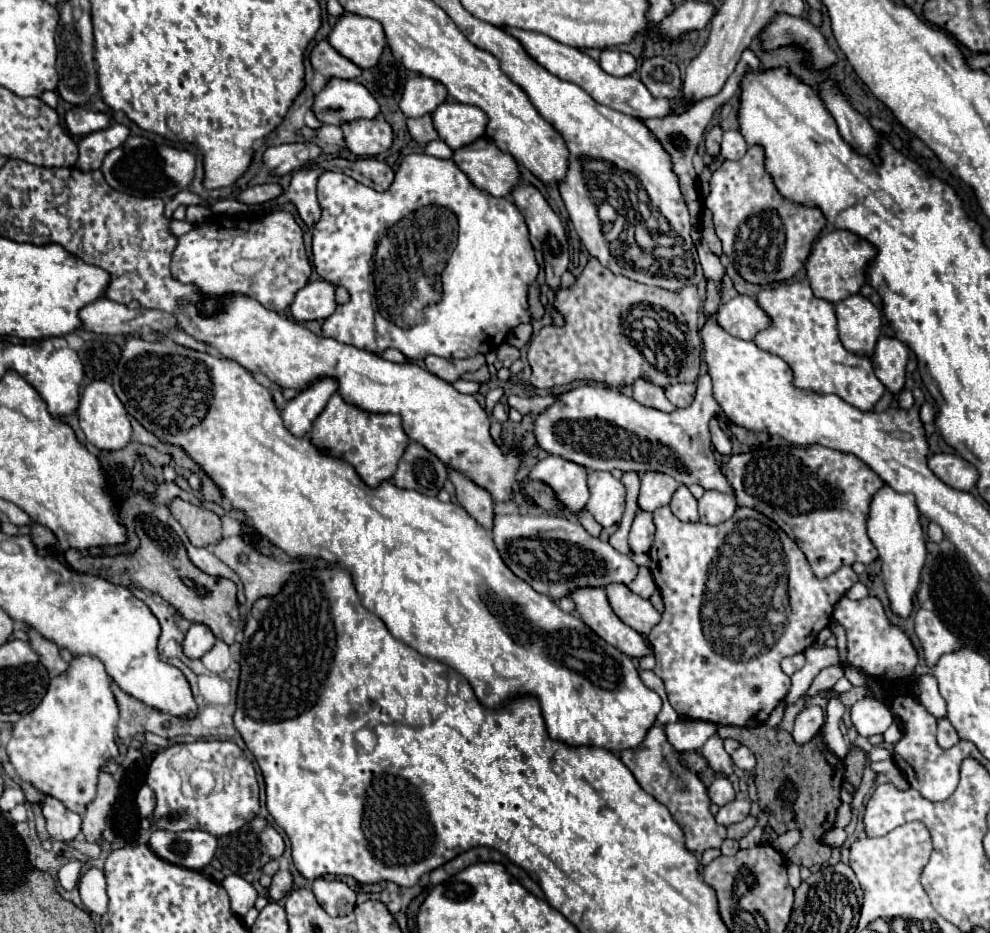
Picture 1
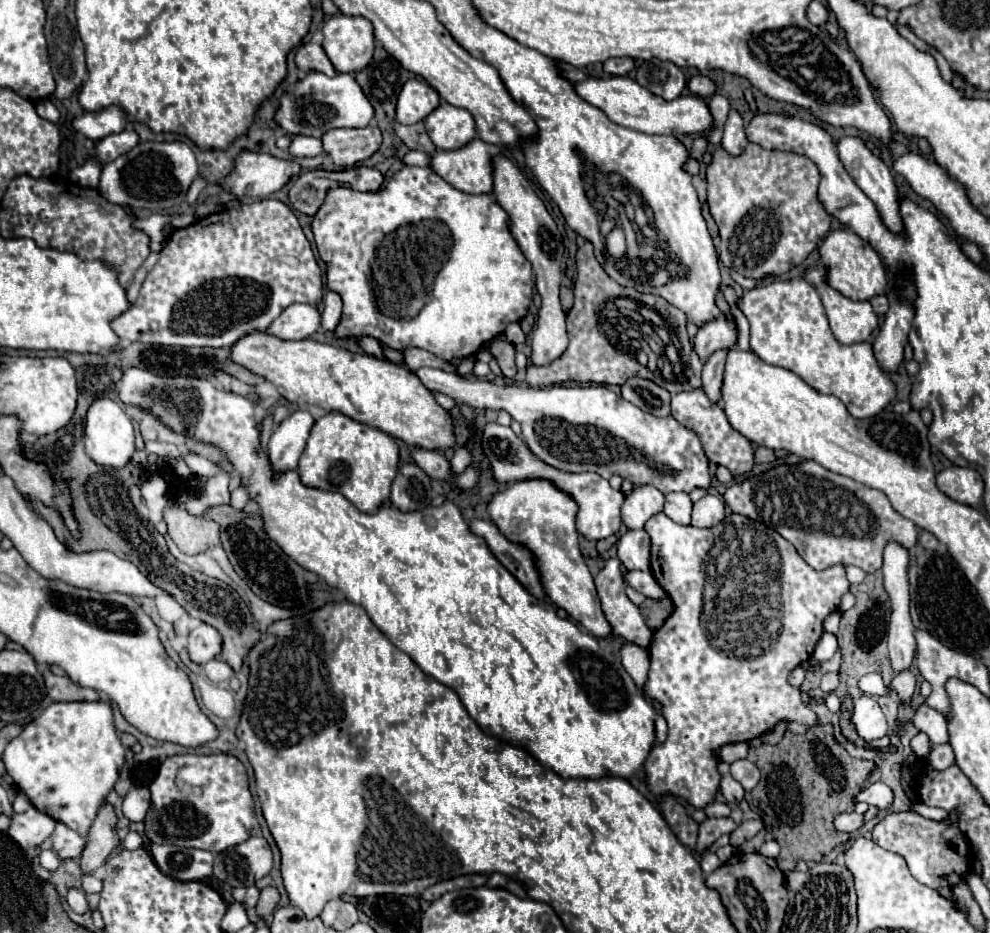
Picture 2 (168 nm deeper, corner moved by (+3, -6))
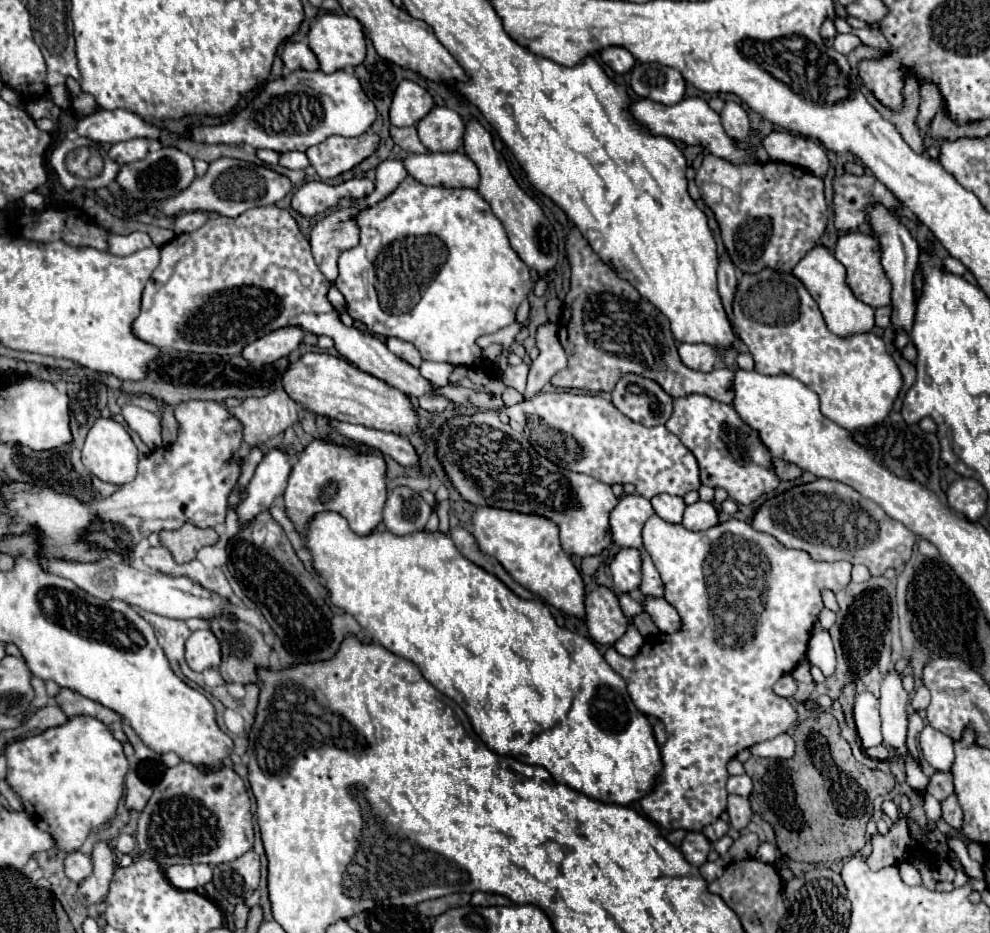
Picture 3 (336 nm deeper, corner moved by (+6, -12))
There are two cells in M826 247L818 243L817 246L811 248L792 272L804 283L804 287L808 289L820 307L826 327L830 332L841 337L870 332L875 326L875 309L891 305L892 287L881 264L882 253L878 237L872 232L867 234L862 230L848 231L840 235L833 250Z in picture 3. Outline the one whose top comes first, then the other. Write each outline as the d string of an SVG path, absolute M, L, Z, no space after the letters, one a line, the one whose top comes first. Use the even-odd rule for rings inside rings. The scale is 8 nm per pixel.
M857 230L841 234L833 248L833 254L846 268L846 283L850 285L856 298L875 309L891 305L892 287L882 267L880 244L874 233L867 234Z
M818 243L817 246L811 248L792 272L804 283L804 287L808 289L820 307L826 327L830 332L841 337L870 332L875 326L875 308L854 296L850 285L846 283L846 268L834 256L833 250L826 247Z

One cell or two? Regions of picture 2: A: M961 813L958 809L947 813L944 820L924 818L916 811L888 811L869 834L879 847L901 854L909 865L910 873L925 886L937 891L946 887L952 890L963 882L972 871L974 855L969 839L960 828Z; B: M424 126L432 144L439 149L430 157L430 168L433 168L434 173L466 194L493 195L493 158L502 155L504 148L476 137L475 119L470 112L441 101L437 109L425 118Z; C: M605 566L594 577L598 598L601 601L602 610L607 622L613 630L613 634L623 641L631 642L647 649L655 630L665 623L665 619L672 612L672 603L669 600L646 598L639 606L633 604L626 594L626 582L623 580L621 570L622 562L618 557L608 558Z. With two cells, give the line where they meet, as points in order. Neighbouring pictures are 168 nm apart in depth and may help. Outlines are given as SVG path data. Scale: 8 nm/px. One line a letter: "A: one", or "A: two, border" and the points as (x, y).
A: one
B: two, border (476, 137), (456, 149), (439, 150)
C: two, border (639, 606), (646, 624), (653, 631)

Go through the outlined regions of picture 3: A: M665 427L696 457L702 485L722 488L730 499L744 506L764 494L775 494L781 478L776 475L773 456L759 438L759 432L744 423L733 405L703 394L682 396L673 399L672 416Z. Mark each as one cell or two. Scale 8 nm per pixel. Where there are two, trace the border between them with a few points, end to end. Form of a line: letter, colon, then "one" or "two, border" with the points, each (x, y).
A: one

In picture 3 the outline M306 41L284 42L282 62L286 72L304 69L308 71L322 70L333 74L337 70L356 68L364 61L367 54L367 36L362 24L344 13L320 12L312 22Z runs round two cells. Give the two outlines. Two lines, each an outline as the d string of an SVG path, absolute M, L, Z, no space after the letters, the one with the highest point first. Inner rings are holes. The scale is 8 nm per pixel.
M320 12L312 22L306 42L318 59L319 69L326 74L356 68L367 54L367 36L362 24L344 13Z
M306 41L282 43L282 62L286 72L304 69L308 71L319 70L318 59Z

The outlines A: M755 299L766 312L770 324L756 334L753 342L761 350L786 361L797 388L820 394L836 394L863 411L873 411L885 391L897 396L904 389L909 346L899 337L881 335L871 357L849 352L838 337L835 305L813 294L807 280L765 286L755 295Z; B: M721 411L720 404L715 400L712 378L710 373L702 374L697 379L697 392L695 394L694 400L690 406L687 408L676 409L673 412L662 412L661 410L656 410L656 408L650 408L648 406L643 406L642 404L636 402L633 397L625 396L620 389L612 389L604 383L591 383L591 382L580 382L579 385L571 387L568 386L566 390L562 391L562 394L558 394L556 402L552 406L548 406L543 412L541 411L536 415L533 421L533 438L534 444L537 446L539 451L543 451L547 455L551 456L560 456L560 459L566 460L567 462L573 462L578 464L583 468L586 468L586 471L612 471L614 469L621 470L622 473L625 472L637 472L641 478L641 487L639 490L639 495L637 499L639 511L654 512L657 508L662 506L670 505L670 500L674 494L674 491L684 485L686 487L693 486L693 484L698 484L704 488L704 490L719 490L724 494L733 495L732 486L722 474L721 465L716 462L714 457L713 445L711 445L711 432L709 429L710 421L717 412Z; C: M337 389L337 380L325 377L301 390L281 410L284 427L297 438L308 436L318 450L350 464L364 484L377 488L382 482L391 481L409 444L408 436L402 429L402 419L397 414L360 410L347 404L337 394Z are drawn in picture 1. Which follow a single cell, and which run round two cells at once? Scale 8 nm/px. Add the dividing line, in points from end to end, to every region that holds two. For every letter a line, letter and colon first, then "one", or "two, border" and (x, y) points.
A: two, border (871, 356), (873, 371), (877, 379), (887, 390)
B: two, border (639, 475), (646, 471), (660, 471), (669, 475), (680, 485)
C: two, border (336, 393), (325, 403), (315, 417), (311, 423), (308, 435)

